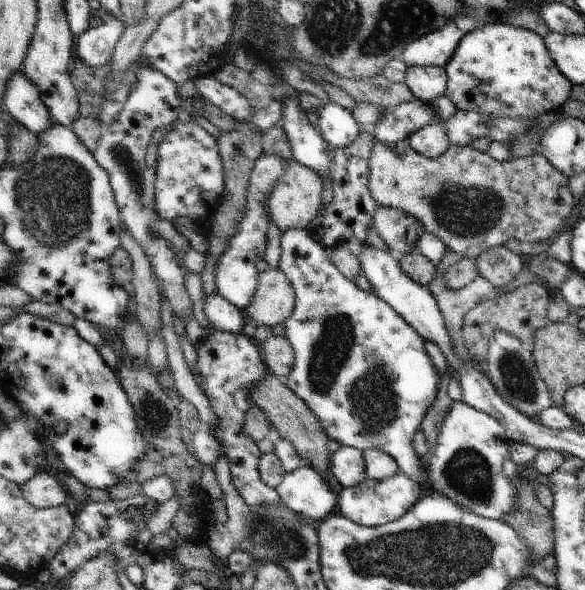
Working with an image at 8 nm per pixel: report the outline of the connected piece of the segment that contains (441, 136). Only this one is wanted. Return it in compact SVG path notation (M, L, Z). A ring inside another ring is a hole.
M441 123L429 124L415 132L408 139L412 150L426 158L440 158L449 149L450 140Z

